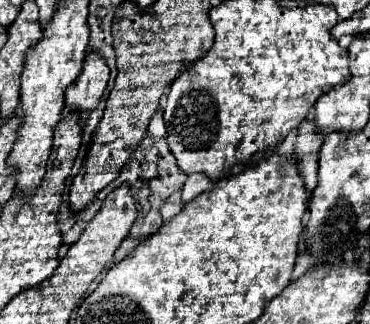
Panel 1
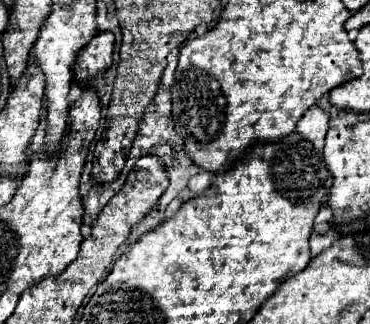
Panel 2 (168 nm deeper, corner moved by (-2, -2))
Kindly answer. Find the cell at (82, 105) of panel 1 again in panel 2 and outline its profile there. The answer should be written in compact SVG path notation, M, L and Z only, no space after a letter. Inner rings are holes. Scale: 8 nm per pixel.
M98 30L96 36L78 52L74 74L80 82L88 82L84 76L96 76L110 68L112 64L112 46L114 34Z

